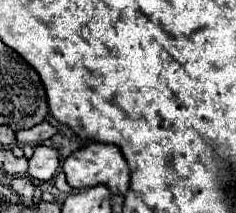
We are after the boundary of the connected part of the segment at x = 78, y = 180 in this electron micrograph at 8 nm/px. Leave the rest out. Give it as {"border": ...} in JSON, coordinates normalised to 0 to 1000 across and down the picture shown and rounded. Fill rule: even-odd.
{"border":[[[386,667],[318,704],[275,742],[267,808],[318,892],[453,864],[479,911],[530,911],[547,883],[547,779],[513,695],[479,676]]]}

